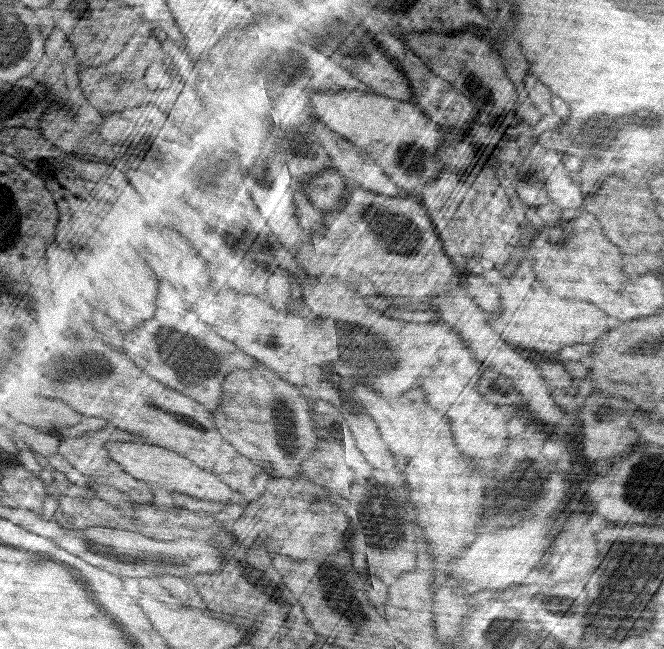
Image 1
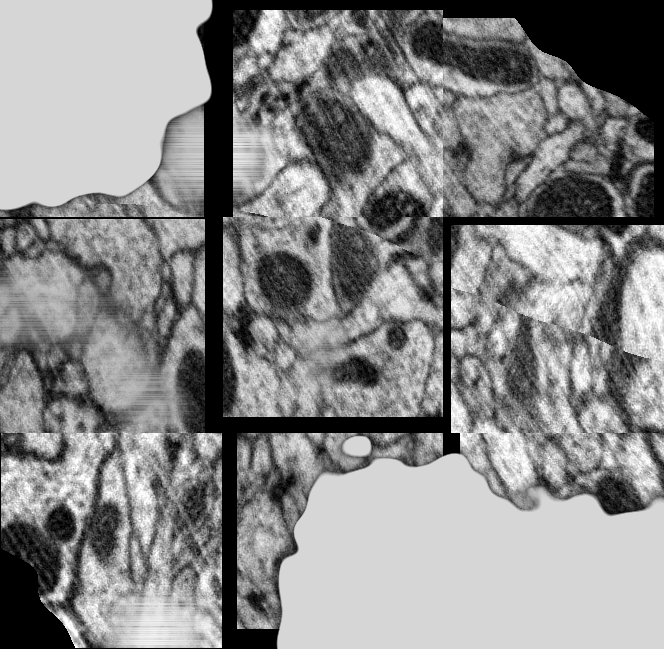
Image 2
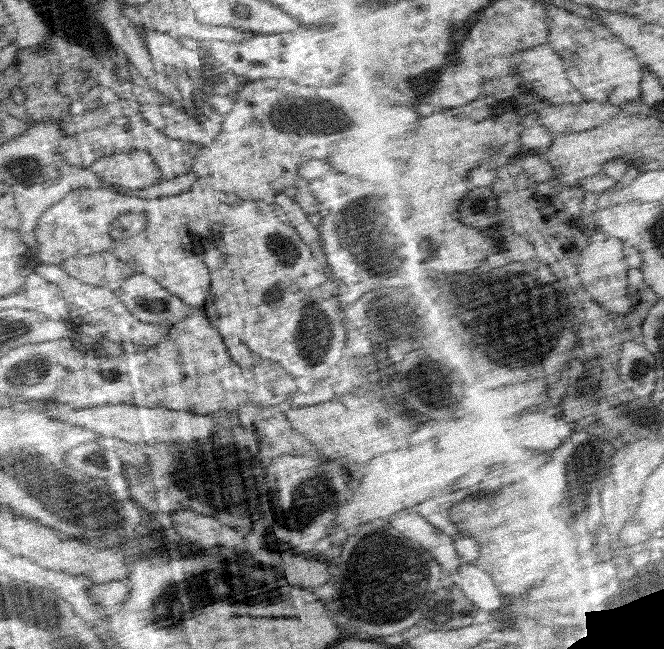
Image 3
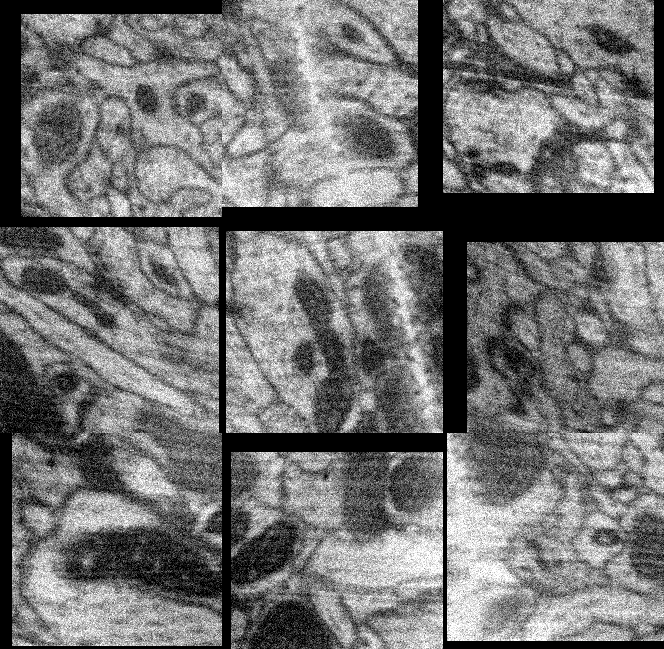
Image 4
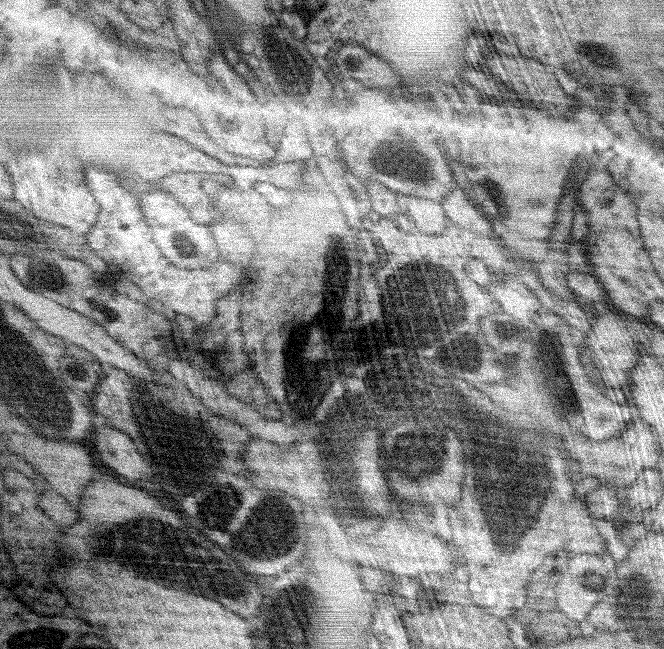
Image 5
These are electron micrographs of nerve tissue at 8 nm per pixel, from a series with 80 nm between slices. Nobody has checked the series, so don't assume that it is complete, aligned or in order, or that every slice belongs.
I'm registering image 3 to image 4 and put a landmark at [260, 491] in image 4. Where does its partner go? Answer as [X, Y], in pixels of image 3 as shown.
[268, 440]

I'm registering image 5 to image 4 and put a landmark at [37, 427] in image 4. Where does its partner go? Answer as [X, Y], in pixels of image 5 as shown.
[52, 414]

